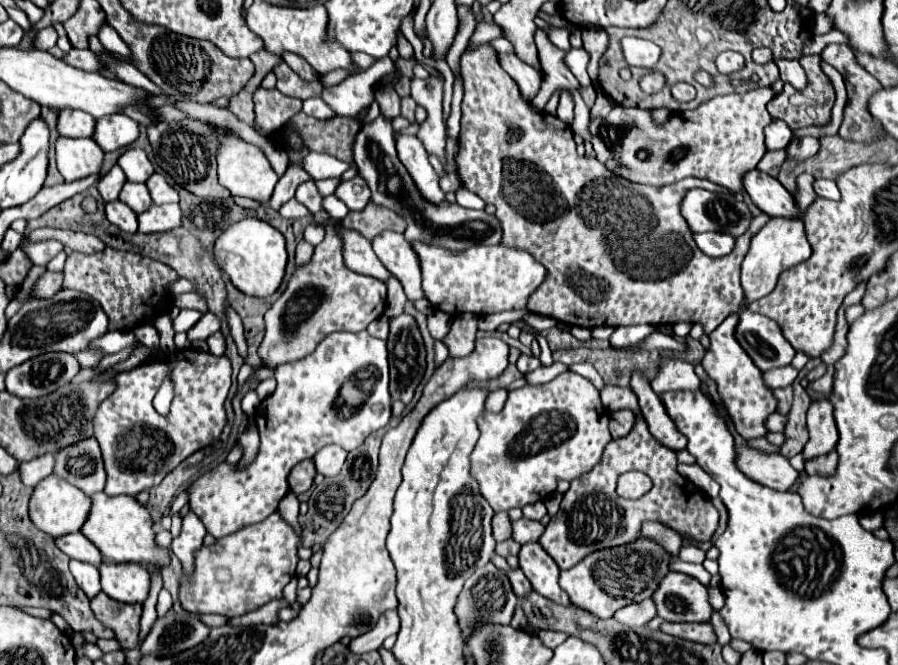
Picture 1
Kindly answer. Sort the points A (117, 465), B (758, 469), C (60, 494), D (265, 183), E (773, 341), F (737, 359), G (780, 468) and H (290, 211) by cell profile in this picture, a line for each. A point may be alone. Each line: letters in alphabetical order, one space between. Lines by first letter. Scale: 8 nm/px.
A
B G
C
D
E
F
H

